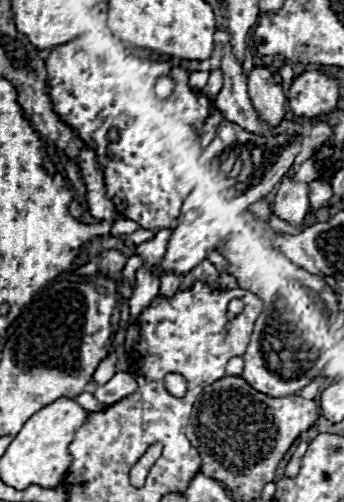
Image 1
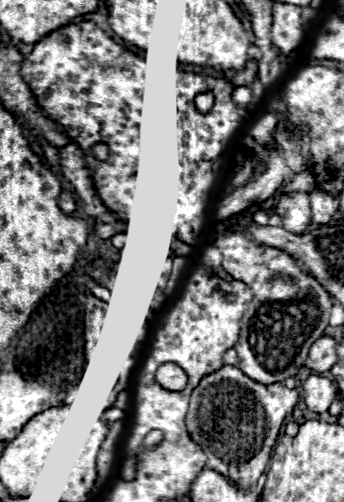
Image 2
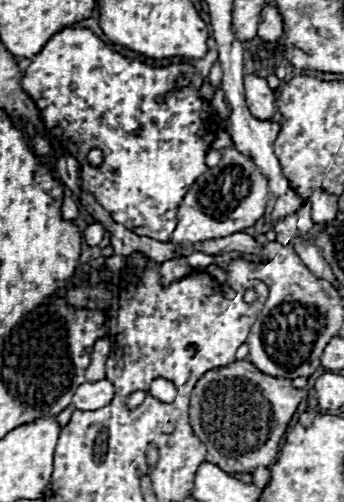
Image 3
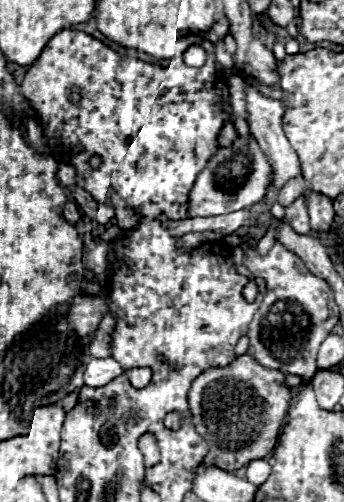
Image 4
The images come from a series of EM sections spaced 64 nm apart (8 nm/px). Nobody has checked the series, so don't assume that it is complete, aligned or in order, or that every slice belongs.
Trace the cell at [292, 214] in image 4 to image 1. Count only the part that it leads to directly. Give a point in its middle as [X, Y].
[292, 203]

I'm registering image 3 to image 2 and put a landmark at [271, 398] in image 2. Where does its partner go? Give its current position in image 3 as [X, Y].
[282, 393]

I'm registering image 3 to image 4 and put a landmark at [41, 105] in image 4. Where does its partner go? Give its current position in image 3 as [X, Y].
[39, 101]

